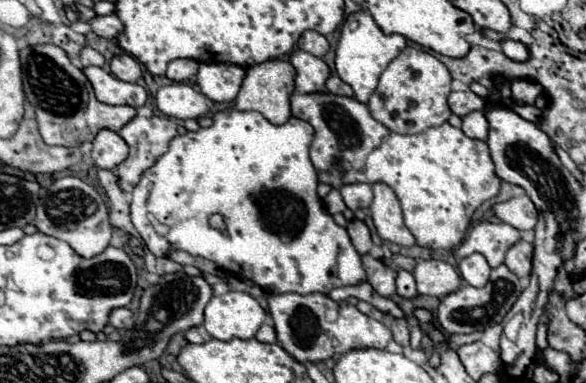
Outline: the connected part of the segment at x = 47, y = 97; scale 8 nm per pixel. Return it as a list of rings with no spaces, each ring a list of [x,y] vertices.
[[[55,45],[25,47],[21,49],[21,65],[25,97],[37,113],[39,131],[47,145],[77,147],[79,143],[93,141],[97,131],[101,129],[119,131],[137,115],[135,107],[129,105],[113,107],[97,101],[91,83],[87,81],[83,71],[71,63],[71,59],[61,47]]]

